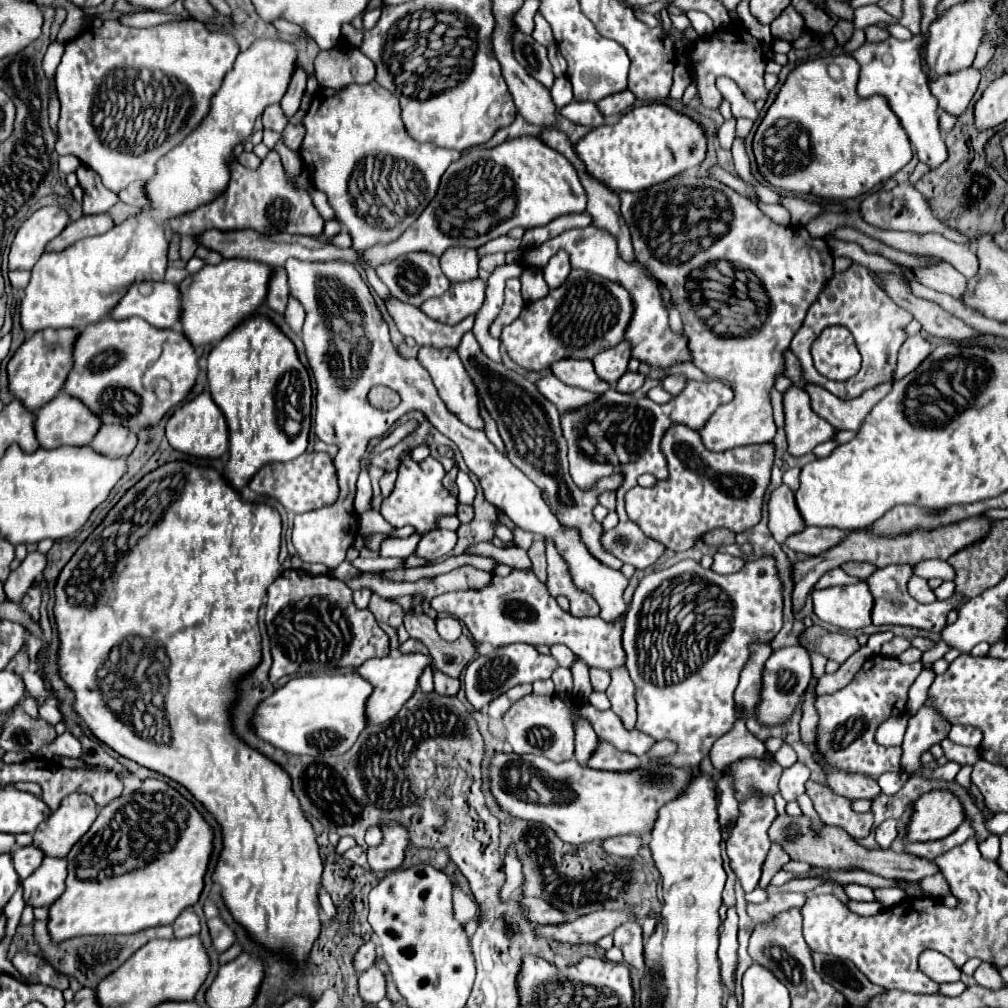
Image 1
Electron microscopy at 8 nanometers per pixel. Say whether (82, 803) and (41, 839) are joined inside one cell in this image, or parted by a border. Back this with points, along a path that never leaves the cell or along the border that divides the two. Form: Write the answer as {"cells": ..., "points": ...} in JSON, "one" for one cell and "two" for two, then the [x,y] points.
{"cells":"one","points":[[66,825]]}

